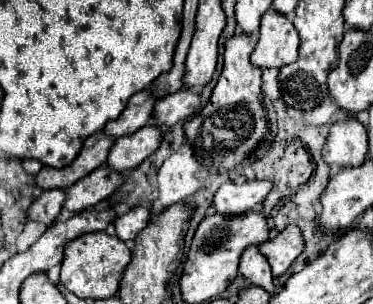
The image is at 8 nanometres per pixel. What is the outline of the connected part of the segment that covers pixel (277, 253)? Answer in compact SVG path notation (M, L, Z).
M290 224L276 238L262 242L258 248L268 258L272 266L272 276L278 278L304 252L304 238L300 234L300 228Z

